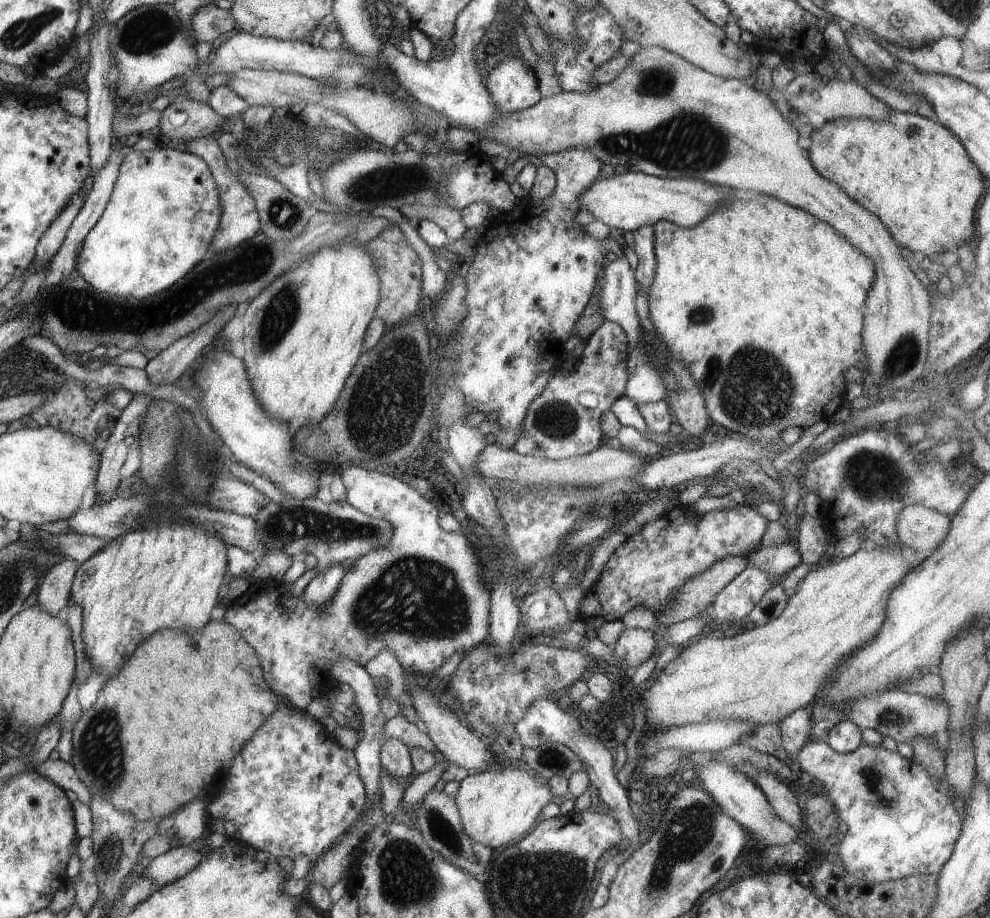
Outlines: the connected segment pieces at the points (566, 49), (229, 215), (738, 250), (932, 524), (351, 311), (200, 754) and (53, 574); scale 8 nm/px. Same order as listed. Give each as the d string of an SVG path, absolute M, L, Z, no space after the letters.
M579 6L575 18L578 45L564 45L563 41L557 41L555 37L548 37L553 46L554 68L564 91L585 93L599 87L594 85L591 74L596 67L613 59L614 55L620 53L618 47L627 41L620 30L619 24L614 20L611 12L606 7L598 6L595 10L586 10Z
M211 136L190 139L185 142L186 151L195 153L203 157L210 165L214 173L216 184L218 185L223 203L222 220L219 224L219 231L215 234L215 239L211 242L210 253L221 253L229 248L239 245L246 239L252 238L256 233L260 233L261 222L258 214L258 206L255 204L255 197L251 195L245 182L238 173L232 172L227 165L227 158L222 154L222 149L218 145L216 138Z
M724 190L729 200L723 201L724 208L716 208L694 228L685 229L668 221L654 224L654 250L656 257L655 276L648 290L647 300L649 317L661 342L665 345L671 358L682 363L694 377L697 387L705 400L709 418L726 430L740 432L750 438L778 444L780 434L788 426L810 428L819 420L831 420L842 414L842 405L846 401L846 386L844 372L848 368L869 370L867 356L862 342L864 330L864 311L868 291L872 288L875 277L873 260L856 248L848 239L839 235L830 224L818 220L813 214L782 202L779 198L760 195L754 200L734 198L731 190Z
M920 505L904 507L897 518L897 535L902 546L935 551L946 538L951 517Z
M345 241L343 245L321 248L306 260L300 261L293 269L273 280L256 298L252 299L248 308L246 308L243 317L244 331L242 338L245 348L242 360L246 365L248 376L250 376L250 384L252 384L255 396L258 398L259 405L264 409L264 412L267 412L273 419L285 421L290 426L293 435L296 430L304 425L319 423L334 408L346 379L350 376L352 369L356 366L360 355L364 351L363 340L370 321L375 317L375 310L379 301L379 278L380 274L375 269L375 261L372 260L367 250L356 242Z
M221 616L213 618L211 623L195 633L185 633L176 629L160 629L139 644L139 647L128 657L122 670L104 683L99 690L96 702L89 709L82 711L81 717L71 730L73 738L71 763L78 778L92 795L106 799L121 813L128 813L140 821L160 820L170 816L176 809L182 808L194 799L208 802L218 796L234 758L250 742L255 732L276 710L280 702L282 700L279 696L272 692L272 689L266 684L255 649L248 644L248 640L239 629L222 620Z
M64 557L46 574L41 576L36 588L36 606L52 616L58 616L70 606L71 586L81 564L70 557Z

